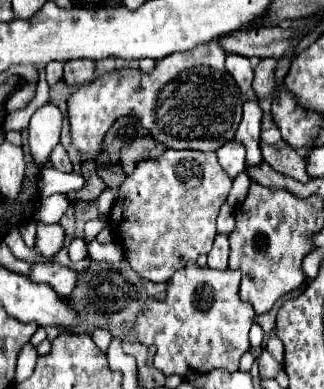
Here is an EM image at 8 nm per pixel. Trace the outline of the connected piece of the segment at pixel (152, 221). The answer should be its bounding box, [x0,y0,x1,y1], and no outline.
[111,150,231,282]

